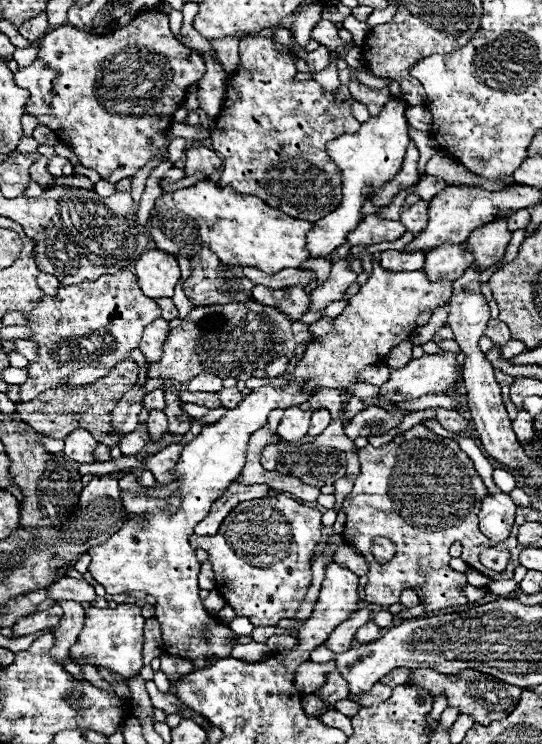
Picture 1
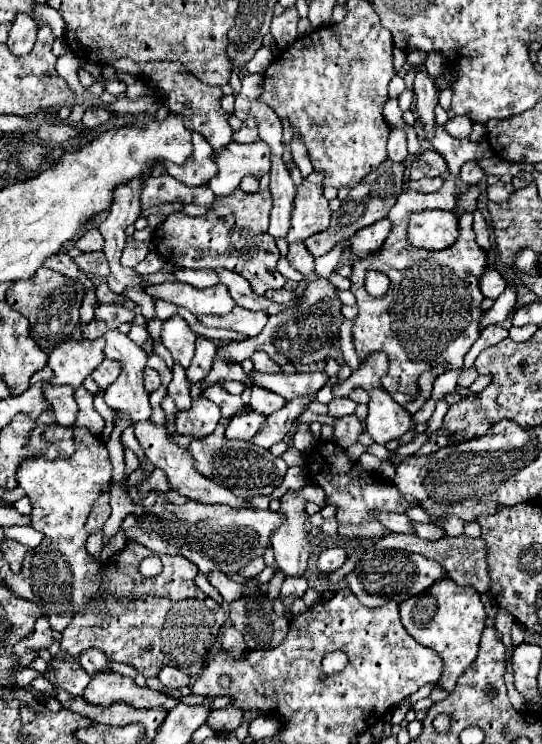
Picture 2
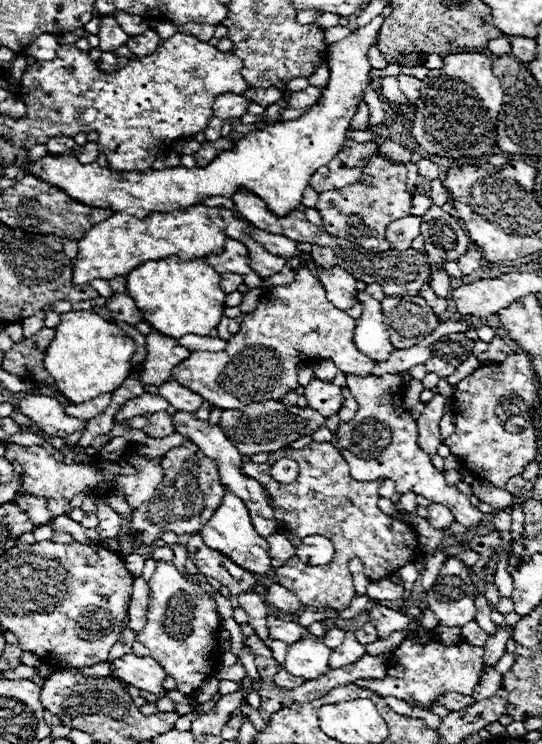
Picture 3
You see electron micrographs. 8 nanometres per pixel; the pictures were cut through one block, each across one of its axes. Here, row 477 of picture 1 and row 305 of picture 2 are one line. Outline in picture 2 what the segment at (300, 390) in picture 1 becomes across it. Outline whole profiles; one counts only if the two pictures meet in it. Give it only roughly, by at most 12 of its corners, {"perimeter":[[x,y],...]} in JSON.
{"perimeter":[[148,284],[146,294],[198,314],[228,314],[236,306],[224,284]]}

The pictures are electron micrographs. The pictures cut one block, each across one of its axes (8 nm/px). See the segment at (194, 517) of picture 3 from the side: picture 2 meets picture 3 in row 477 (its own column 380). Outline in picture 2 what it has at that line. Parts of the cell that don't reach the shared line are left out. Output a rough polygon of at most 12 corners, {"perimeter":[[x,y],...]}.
{"perimeter":[[384,160],[354,186],[328,230],[304,244],[318,258],[388,216],[404,164]]}

